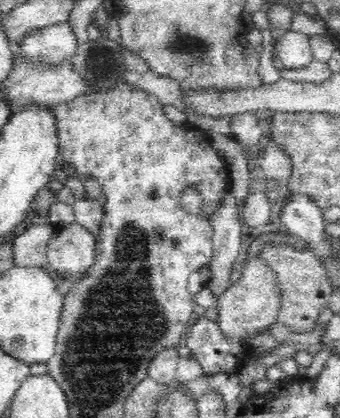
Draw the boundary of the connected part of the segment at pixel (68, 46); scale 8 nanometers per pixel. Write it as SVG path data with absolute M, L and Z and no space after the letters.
M68 23L28 33L22 46L22 58L57 61L77 52L76 41Z

